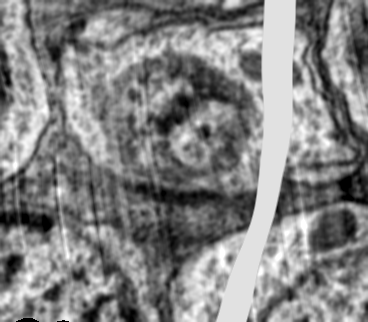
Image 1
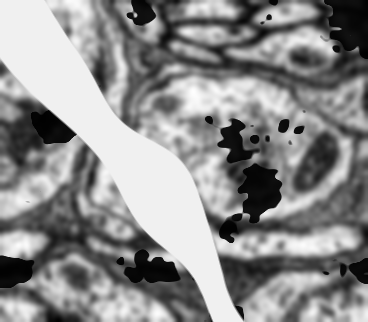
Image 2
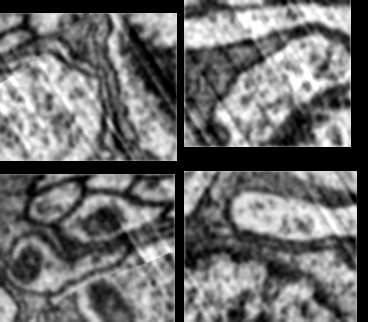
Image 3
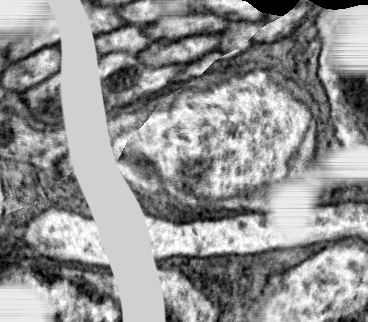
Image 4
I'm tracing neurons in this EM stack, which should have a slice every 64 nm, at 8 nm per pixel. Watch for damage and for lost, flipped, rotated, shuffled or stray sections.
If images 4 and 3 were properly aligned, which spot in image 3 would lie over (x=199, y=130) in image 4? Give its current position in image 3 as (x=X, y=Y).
(x=167, y=278)

